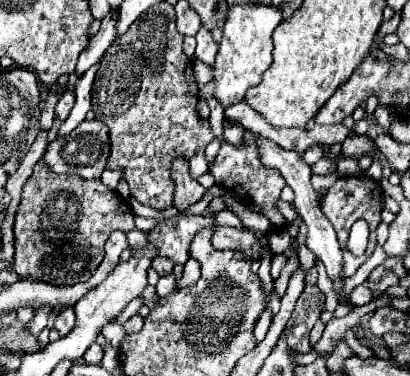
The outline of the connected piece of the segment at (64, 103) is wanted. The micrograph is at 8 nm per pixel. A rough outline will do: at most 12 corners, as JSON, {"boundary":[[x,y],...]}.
{"boundary":[[63,92],[55,116],[65,120],[69,116],[73,102],[73,92]]}

